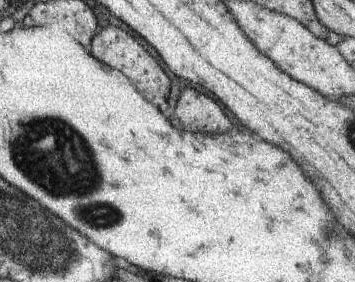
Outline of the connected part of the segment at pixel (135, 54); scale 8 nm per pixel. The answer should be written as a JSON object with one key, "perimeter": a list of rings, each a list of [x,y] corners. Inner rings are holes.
{"perimeter":[[[107,26],[103,30],[99,28],[92,40],[91,52],[99,62],[123,72],[151,104],[155,104],[161,110],[163,106],[169,108],[169,84],[171,84],[169,76],[159,62],[129,32],[115,26]]]}

